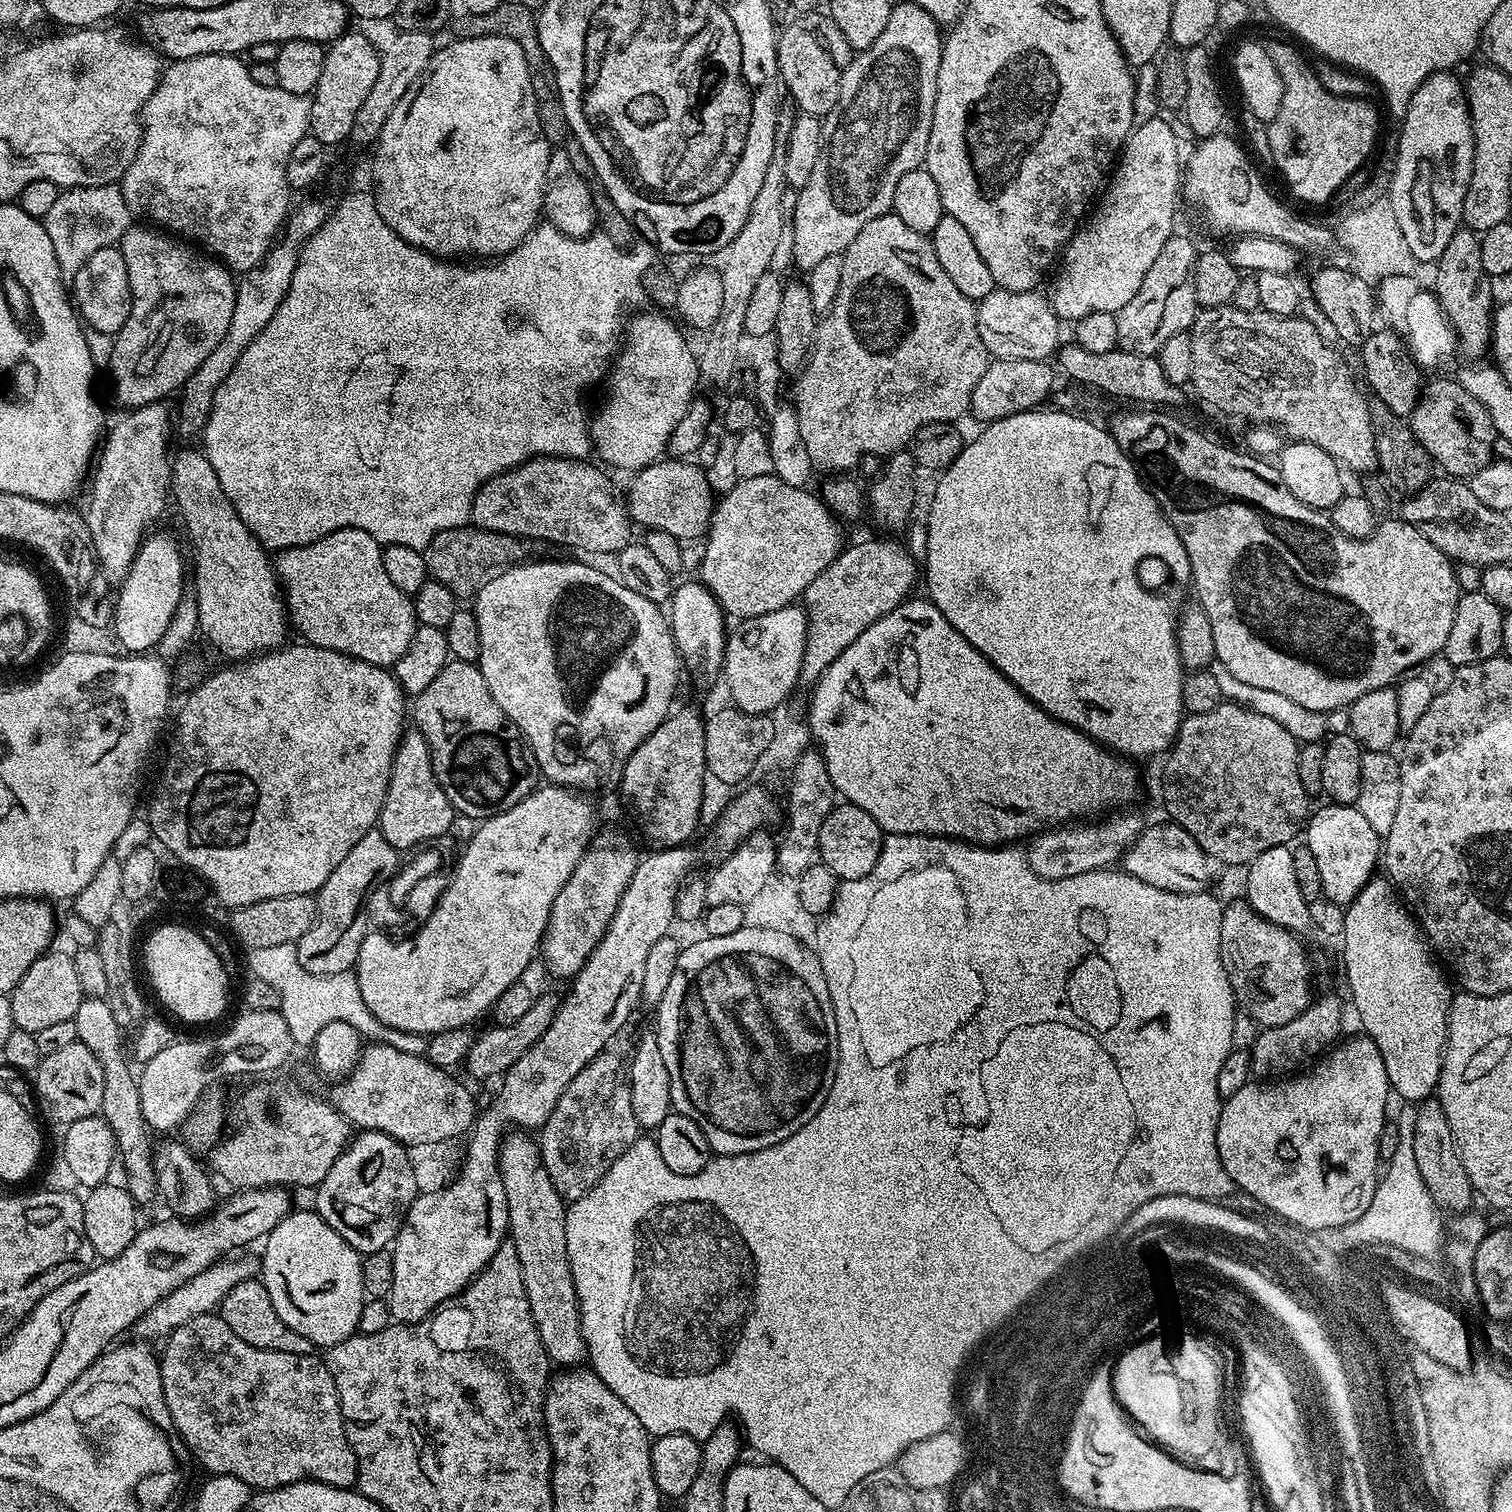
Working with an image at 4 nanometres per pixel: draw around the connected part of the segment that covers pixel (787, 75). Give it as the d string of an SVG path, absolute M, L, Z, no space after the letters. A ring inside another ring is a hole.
M823 11L806 12L791 17L779 29L776 41L776 61L783 87L805 116L827 116L838 102L842 74L848 69L854 50L846 42L846 34L838 30L832 17Z

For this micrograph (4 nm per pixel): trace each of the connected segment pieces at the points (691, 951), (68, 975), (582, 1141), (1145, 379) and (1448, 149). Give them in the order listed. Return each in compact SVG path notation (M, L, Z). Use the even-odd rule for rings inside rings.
M745 927L734 934L726 934L723 938L704 936L699 939L689 948L688 945L681 947L678 966L674 966L670 986L666 986L666 994L662 994L660 1003L655 1009L657 1012L654 1031L658 1050L662 1050L666 1071L670 1073L672 1106L686 1118L698 1122L715 1155L733 1156L762 1150L766 1146L774 1146L790 1138L794 1130L802 1130L802 1126L806 1126L806 1122L810 1122L810 1118L818 1114L822 1102L826 1102L826 1094L830 1094L830 1086L836 1073L836 1019L830 990L826 986L826 974L822 974L822 962L811 947L779 931Z
M49 950L40 956L26 974L12 987L14 997L12 1013L17 1028L27 1032L47 1030L58 1022L75 1020L78 1006L86 999L82 990L82 982L78 982L78 969L74 967L71 955L66 951Z
M612 1050L599 1052L578 1074L574 1074L574 1082L562 1090L562 1098L558 1098L558 1106L546 1118L546 1122L538 1129L538 1143L542 1162L546 1166L546 1174L550 1174L550 1182L554 1182L554 1190L566 1202L582 1198L598 1181L604 1179L606 1170L625 1150L641 1135L642 1129L638 1118L634 1118L634 1110L630 1107L630 1086L626 1079L625 1069L620 1068L620 1060Z
M1068 342L1059 349L1059 360L1059 371L1064 371L1070 379L1088 388L1097 388L1108 396L1133 400L1136 406L1168 406L1164 404L1180 404L1184 400L1185 389L1166 378L1166 370L1162 370L1156 356L1130 354L1118 346L1114 350L1106 350L1106 354L1090 354L1090 350L1082 350L1082 346Z
M1451 71L1436 72L1410 98L1404 124L1400 128L1400 145L1396 148L1396 166L1391 169L1391 200L1398 226L1413 261L1435 265L1442 258L1443 251L1456 231L1462 227L1464 218L1464 199L1472 177L1474 162L1474 134L1472 119L1468 113L1466 88L1452 77Z

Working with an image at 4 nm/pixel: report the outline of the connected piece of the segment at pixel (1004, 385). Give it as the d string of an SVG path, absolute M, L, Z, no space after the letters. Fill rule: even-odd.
M993 359L991 363L988 365L988 369L986 370L986 374L982 374L982 378L978 378L978 386L974 386L974 394L972 395L972 406L970 409L971 415L974 417L977 416L978 419L984 420L983 422L991 422L994 420L1001 420L1002 418L1010 418L1014 414L1018 414L1019 412L1031 412L1033 410L1039 409L1041 407L1040 404L1044 399L1051 397L1054 392L1054 387L1052 388L1052 383L1055 382L1057 373L1054 371L1052 373L1051 363L1048 360L998 360Z

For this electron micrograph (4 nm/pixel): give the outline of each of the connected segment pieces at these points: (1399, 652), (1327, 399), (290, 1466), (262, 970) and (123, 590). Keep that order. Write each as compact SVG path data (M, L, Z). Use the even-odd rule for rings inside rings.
M1132 410L1136 412L1120 412L1113 418L1110 423L1110 431L1112 436L1118 442L1120 449L1124 451L1137 469L1143 473L1142 479L1144 485L1150 490L1150 494L1158 502L1158 506L1166 514L1166 518L1174 526L1174 530L1178 534L1178 538L1182 538L1182 546L1186 546L1186 554L1190 558L1190 566L1192 567L1192 579L1190 581L1191 587L1196 587L1195 599L1202 606L1202 610L1206 610L1206 618L1210 618L1210 630L1214 633L1214 650L1216 651L1216 659L1221 660L1224 666L1235 678L1241 682L1246 682L1249 686L1258 687L1263 690L1274 690L1275 693L1282 694L1283 697L1290 698L1293 702L1298 702L1299 705L1304 706L1306 710L1314 710L1322 713L1330 713L1336 708L1347 708L1349 704L1353 704L1358 698L1362 698L1362 694L1366 694L1369 690L1378 690L1379 688L1387 688L1395 685L1401 678L1407 677L1409 673L1419 664L1427 662L1431 656L1439 657L1443 653L1446 646L1446 638L1450 638L1450 625L1454 622L1454 610L1458 606L1460 597L1462 595L1458 582L1456 581L1456 574L1454 571L1453 561L1448 559L1446 554L1442 554L1442 550L1438 550L1438 546L1434 546L1434 542L1430 542L1422 534L1418 534L1418 530L1414 526L1410 526L1404 519L1396 518L1396 520L1388 520L1377 523L1376 529L1370 533L1366 538L1355 540L1346 534L1342 534L1342 530L1338 530L1338 526L1334 526L1331 515L1325 514L1321 509L1311 508L1306 506L1306 502L1298 502L1298 498L1294 498L1294 494L1290 494L1290 490L1286 490L1286 482L1282 482L1282 474L1279 467L1275 463L1269 462L1267 459L1253 456L1247 450L1235 452L1232 448L1227 448L1224 444L1219 444L1216 440L1211 440L1204 432L1199 432L1196 428L1191 428L1188 424L1183 424L1176 416L1167 416L1167 411L1164 410Z
M1231 306L1200 308L1190 329L1194 346L1191 387L1196 387L1206 403L1228 416L1241 416L1256 426L1279 426L1289 432L1292 440L1308 440L1322 446L1347 471L1349 468L1360 474L1375 473L1378 465L1374 462L1375 448L1367 420L1369 397L1360 393L1351 370L1324 341L1323 334L1302 317L1300 314L1275 316L1263 310L1251 312Z
M218 1314L190 1318L190 1322L178 1326L172 1331L163 1344L164 1353L161 1351L158 1359L162 1374L162 1394L166 1398L166 1410L170 1410L170 1418L176 1427L175 1435L192 1451L193 1458L205 1468L205 1473L213 1476L233 1475L248 1483L252 1490L281 1488L299 1480L313 1480L335 1488L352 1488L355 1485L356 1459L354 1450L346 1438L340 1399L336 1393L334 1378L330 1374L328 1365L321 1357L319 1360L319 1355L282 1354L274 1350L262 1350L258 1346L250 1346L250 1342L242 1342L242 1338L238 1338L238 1334L234 1334L234 1330L230 1330L230 1326L226 1326L226 1322Z
M295 943L254 949L247 955L251 975L278 990L278 1011L286 1018L286 1026L290 1026L290 1034L297 1045L311 1045L318 1032L330 1022L346 1022L368 1042L396 1044L401 1039L401 1032L378 1022L378 1018L370 1014L366 1002L362 1002L362 990L358 990L355 971L329 976L310 974L302 970L302 962L298 962Z
M159 530L145 536L137 556L130 566L123 583L114 596L114 615L111 627L116 630L125 653L148 654L166 634L170 620L174 618L184 592L184 556L172 536Z

